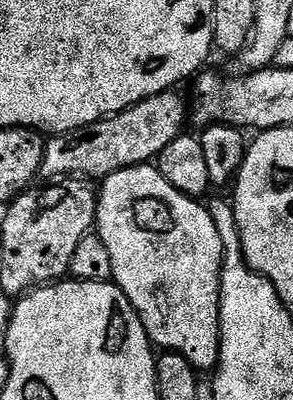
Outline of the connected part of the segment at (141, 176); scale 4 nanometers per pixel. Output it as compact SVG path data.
M150 163L116 171L101 185L96 232L112 258L113 284L124 291L159 350L188 359L195 371L217 369L222 244L209 208L176 191Z

